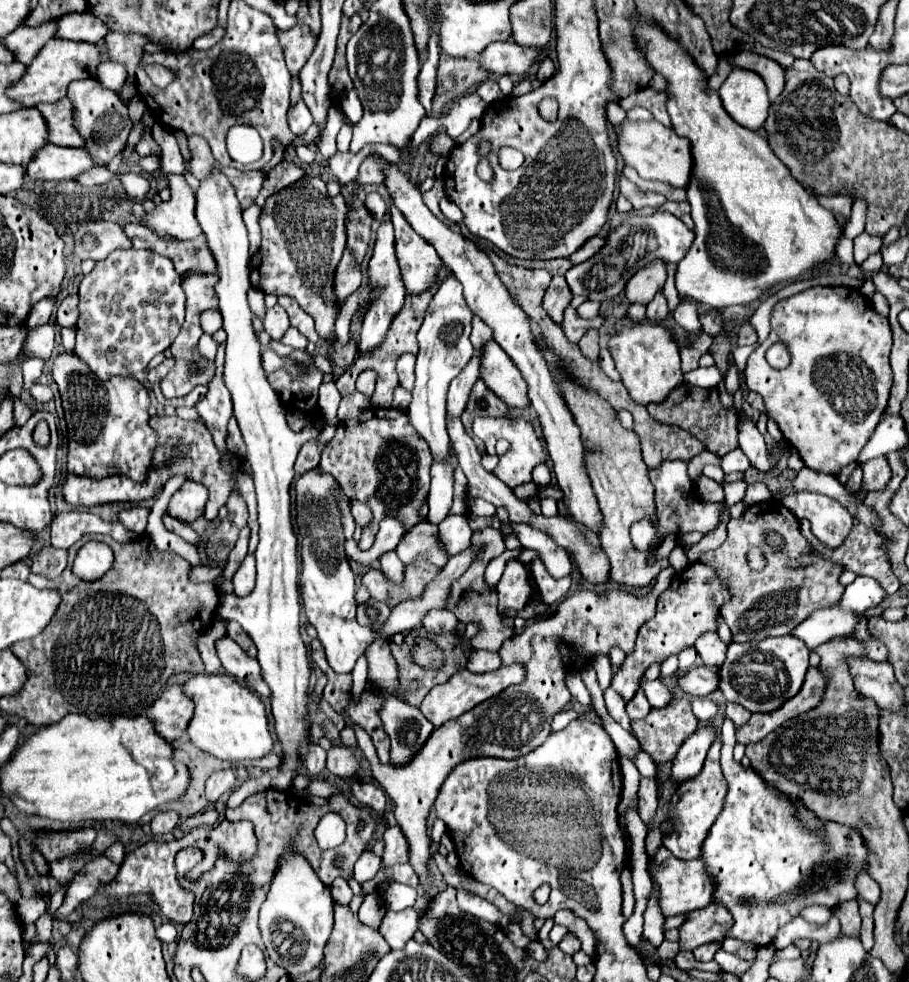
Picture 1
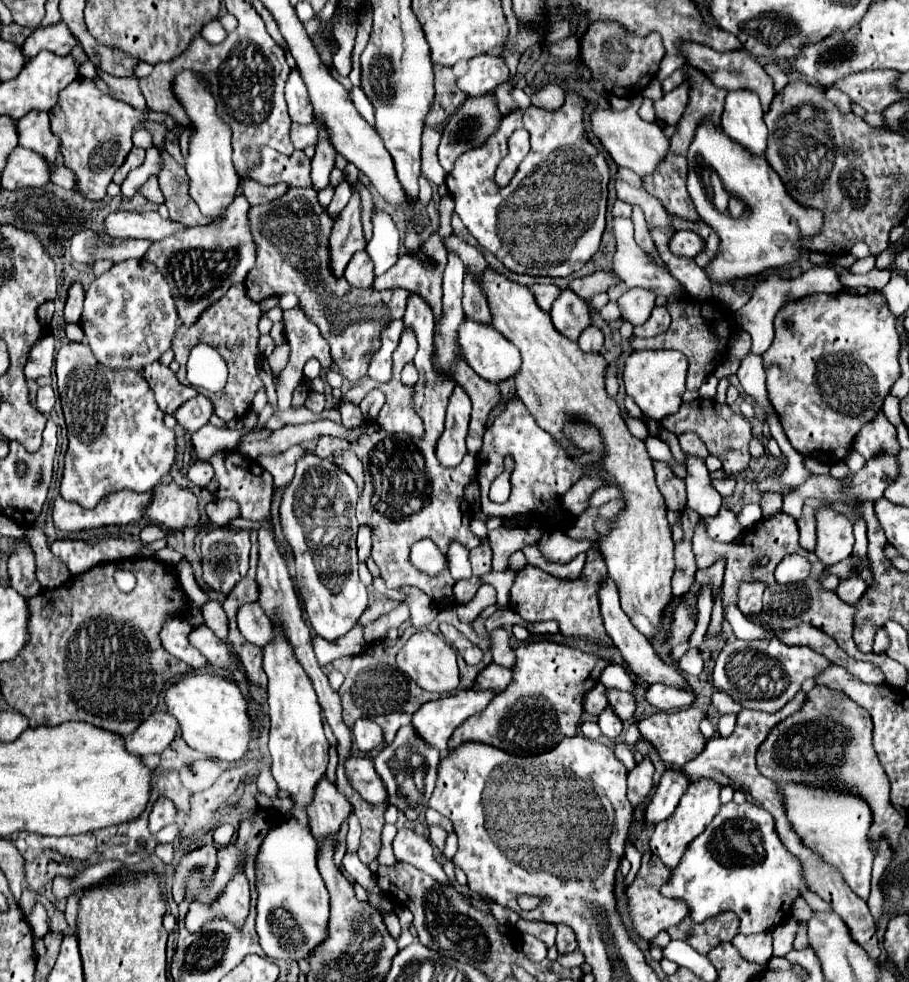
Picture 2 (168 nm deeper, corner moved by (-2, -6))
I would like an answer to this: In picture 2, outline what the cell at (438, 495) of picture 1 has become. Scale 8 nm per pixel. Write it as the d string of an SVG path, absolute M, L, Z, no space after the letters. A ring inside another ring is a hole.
M457 385L453 389L453 399L449 399L445 431L437 441L437 459L443 467L457 467L465 457L465 435L469 427L469 415L471 401L465 395L465 391L461 391L461 387Z

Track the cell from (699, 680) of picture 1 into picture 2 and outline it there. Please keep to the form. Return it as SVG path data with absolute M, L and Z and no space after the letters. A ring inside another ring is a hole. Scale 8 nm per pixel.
M663 683L651 685L647 691L647 701L661 711L673 711L689 707L695 701L697 693L689 691L689 687L665 687Z

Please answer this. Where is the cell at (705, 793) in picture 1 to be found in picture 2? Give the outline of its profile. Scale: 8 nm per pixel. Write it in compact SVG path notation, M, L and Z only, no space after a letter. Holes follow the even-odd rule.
M695 779L691 781L691 785L687 787L685 795L681 797L675 813L657 823L655 825L655 833L651 837L651 851L655 855L659 855L659 859L669 865L671 869L677 867L677 863L681 861L681 857L685 855L685 849L689 847L689 843L701 835L701 831L705 831L705 827L713 821L713 817L717 815L719 807L721 807L721 801L719 801L719 791L721 791L721 785L715 781L715 779Z

